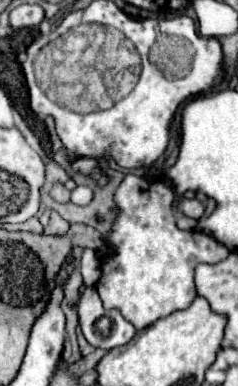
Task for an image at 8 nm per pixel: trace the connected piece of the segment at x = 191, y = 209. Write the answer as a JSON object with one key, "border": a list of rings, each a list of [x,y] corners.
{"border":[[[180,199],[178,203],[178,209],[186,215],[186,217],[192,217],[192,219],[200,219],[202,213],[204,213],[204,205],[198,201],[198,199]]]}

